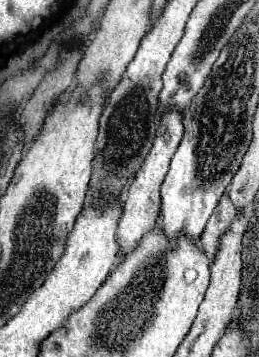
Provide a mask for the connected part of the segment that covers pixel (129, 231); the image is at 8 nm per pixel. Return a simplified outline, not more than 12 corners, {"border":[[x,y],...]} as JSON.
{"border":[[167,110],[125,200],[117,240],[131,252],[159,218],[159,188],[183,136]]}

